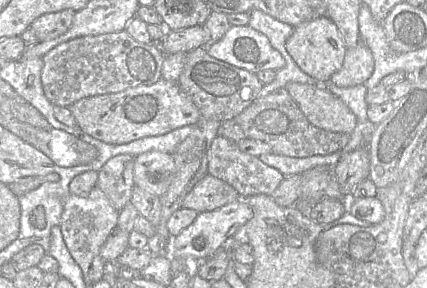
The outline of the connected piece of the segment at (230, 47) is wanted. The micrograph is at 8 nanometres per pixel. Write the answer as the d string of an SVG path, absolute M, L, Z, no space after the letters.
M249 25L231 26L221 39L206 48L210 56L254 74L264 70L277 71L285 66L283 56L272 47L269 39Z

